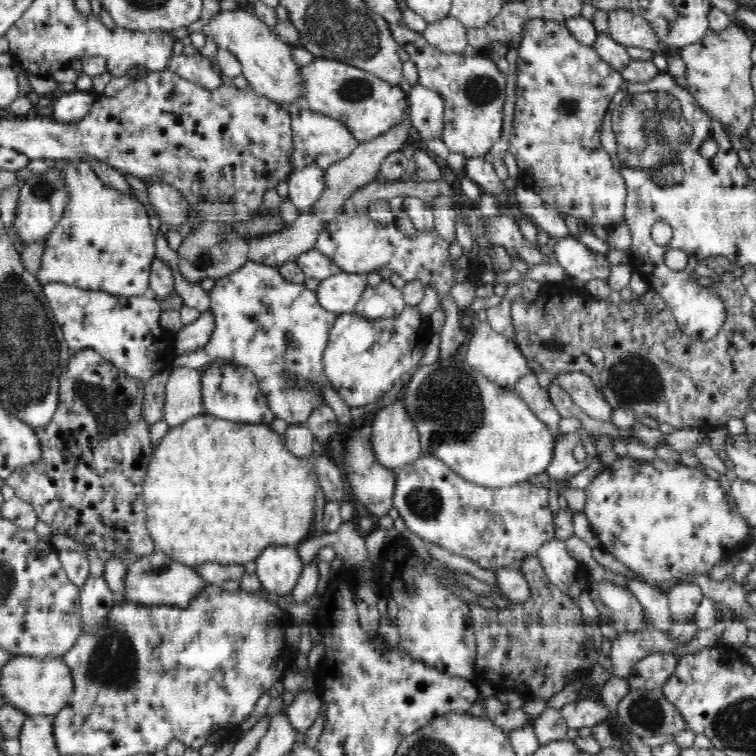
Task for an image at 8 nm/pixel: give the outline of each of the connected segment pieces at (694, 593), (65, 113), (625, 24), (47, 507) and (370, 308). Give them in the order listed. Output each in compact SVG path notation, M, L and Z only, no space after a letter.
M684 583L673 586L667 592L670 614L675 620L692 622L694 614L702 598L701 588L694 583Z
M75 90L64 93L52 105L54 121L63 123L74 123L84 118L92 108L92 105L99 99L95 92Z
M615 9L608 13L608 34L624 46L637 46L660 53L664 48L652 30L650 23L626 9Z
M92 349L73 352L58 378L58 408L44 428L34 428L40 436L42 460L20 466L5 480L15 496L34 507L39 520L46 522L53 534L66 534L94 548L106 563L114 554L125 552L127 564L157 551L146 526L146 505L142 487L153 454L150 426L143 416L145 385L116 368Z
M389 280L375 286L367 286L354 310L362 318L380 320L380 318L394 318L400 316L406 306L401 289L396 288Z

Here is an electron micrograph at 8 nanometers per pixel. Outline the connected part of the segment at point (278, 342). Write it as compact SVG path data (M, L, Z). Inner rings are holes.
M247 261L239 270L216 281L216 285L208 293L211 298L209 310L215 318L212 339L203 348L178 355L171 367L187 366L200 370L225 361L245 366L255 374L268 406L277 418L285 420L289 425L306 423L314 407L324 404L321 390L332 387L324 374L321 360L337 314L322 307L316 293L303 283L289 282L280 275L277 268L252 261Z

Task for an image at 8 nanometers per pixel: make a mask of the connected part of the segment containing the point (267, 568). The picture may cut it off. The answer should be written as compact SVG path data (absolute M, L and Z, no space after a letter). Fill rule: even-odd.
M295 545L268 546L254 563L254 573L258 575L263 588L281 596L294 590L304 568Z

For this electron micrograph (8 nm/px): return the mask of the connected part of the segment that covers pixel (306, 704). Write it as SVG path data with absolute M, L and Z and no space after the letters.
M309 691L296 698L287 698L285 705L282 706L282 714L288 716L298 734L304 734L320 716L322 706L320 694Z

